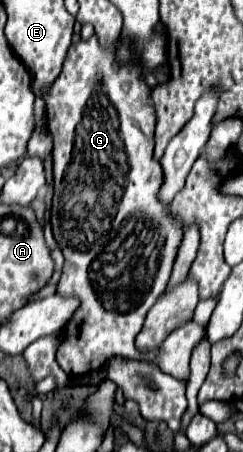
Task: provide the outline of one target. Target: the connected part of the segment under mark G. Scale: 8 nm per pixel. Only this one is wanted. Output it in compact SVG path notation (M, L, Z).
M95 35L87 41L81 39L79 43L73 43L63 61L61 75L47 93L47 129L51 131L55 141L55 195L51 225L53 235L65 255L57 293L63 297L81 299L81 307L67 323L67 337L57 351L57 363L67 375L79 377L103 367L111 357L125 357L159 365L159 371L187 383L191 351L205 337L205 327L192 320L171 332L151 353L141 353L135 347L135 338L142 329L149 309L159 297L159 289L165 289L169 283L183 229L179 221L175 221L175 217L167 213L167 203L159 201L163 169L161 163L153 157L155 117L151 117L151 89L143 81L143 69L139 69L139 65L117 65L115 49L117 41L109 47L103 47L99 45L99 39Z

